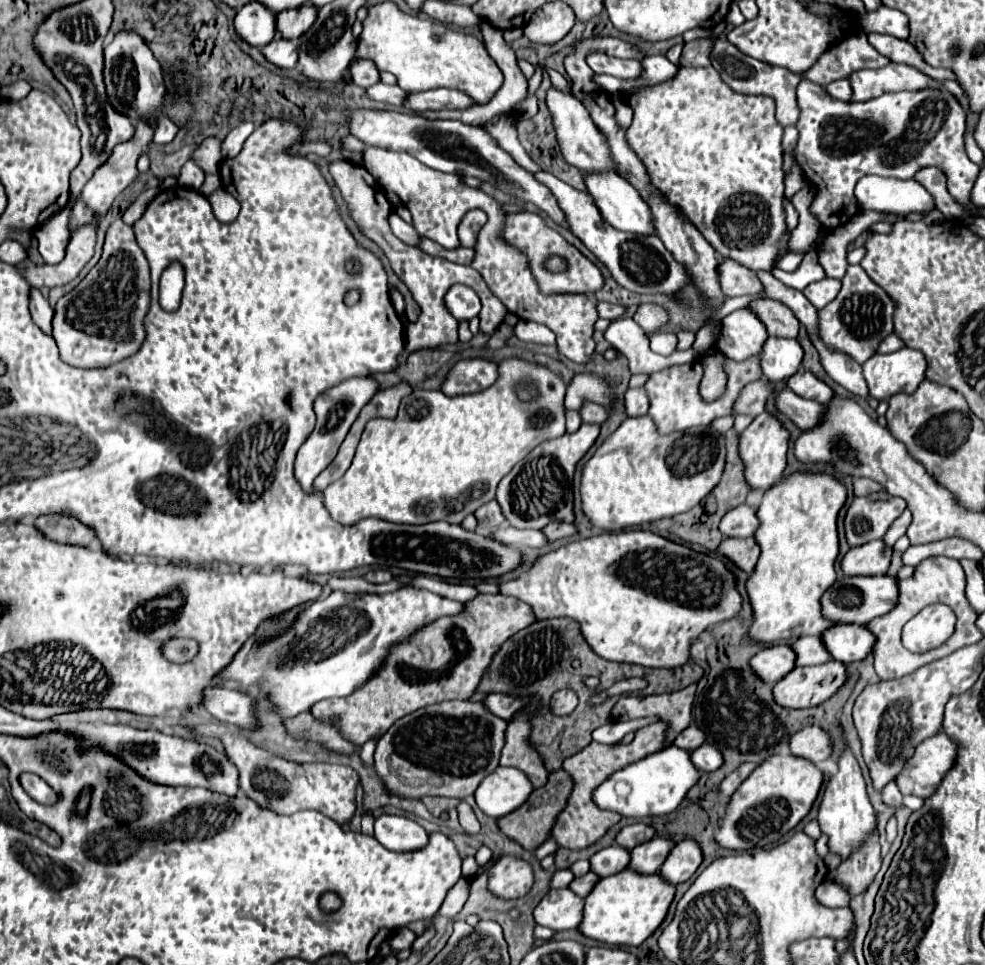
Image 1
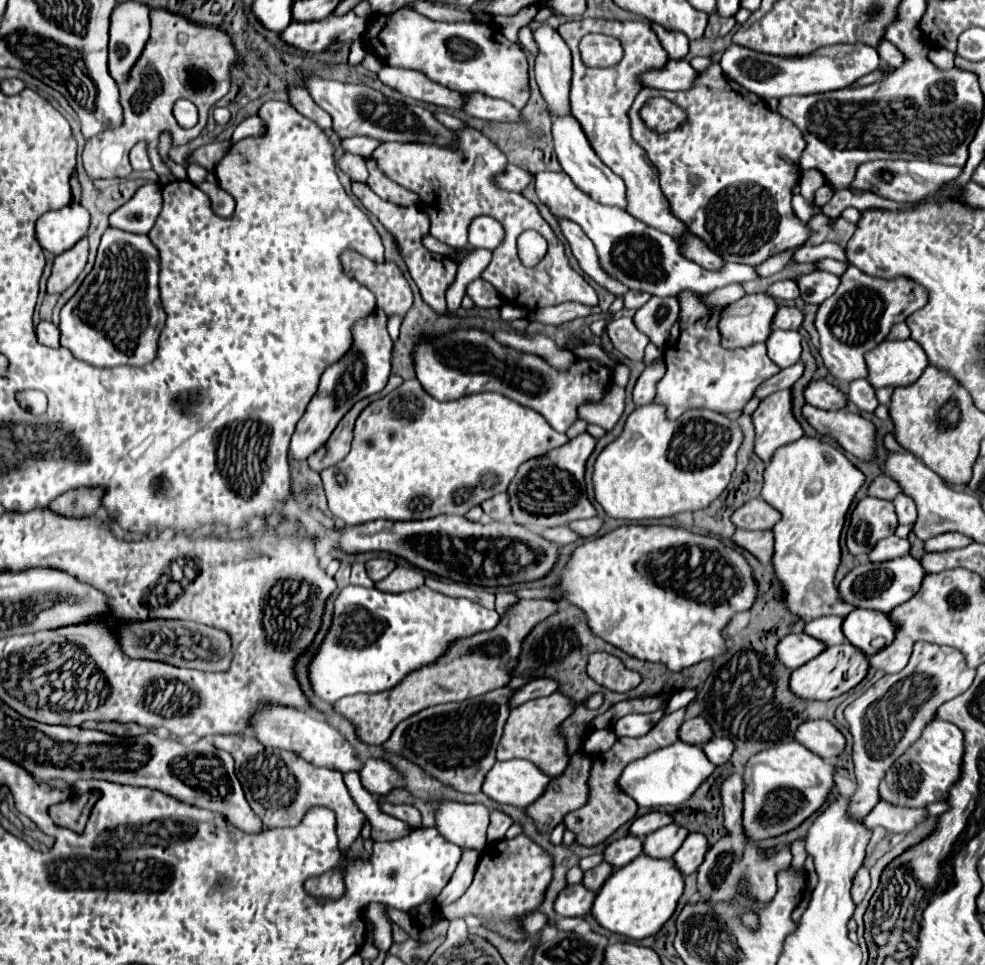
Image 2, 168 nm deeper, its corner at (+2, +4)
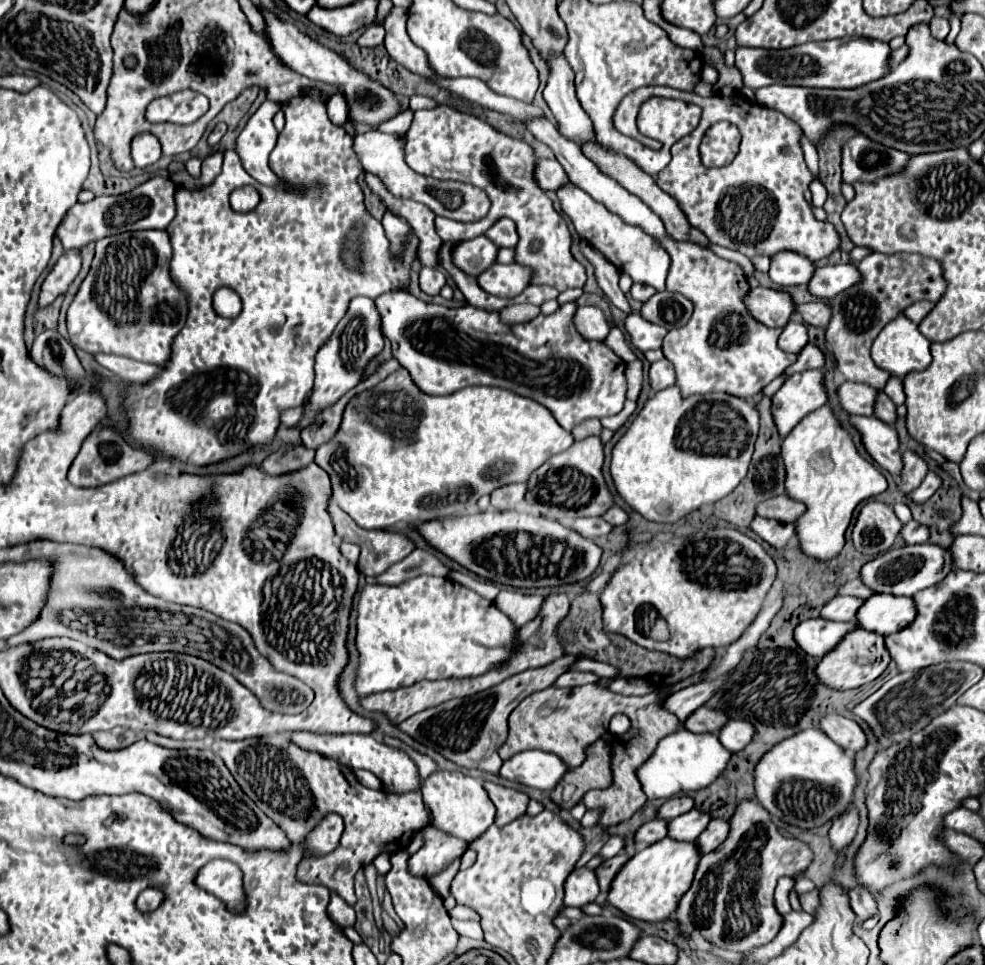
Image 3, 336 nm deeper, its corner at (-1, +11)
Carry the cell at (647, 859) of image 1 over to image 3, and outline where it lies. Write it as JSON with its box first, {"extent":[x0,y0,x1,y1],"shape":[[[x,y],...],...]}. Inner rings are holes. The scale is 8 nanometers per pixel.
{"extent":[667,810,709,842],"shape":[[[691,810],[675,820],[671,820],[667,824],[667,836],[675,838],[679,842],[695,842],[697,836],[705,830],[705,826],[709,824],[709,814],[699,812],[699,810]]]}

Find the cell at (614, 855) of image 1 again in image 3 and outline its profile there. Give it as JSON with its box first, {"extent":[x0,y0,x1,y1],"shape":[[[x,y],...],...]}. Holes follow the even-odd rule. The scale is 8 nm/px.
{"extent":[635,820,667,844],"shape":[[[651,820],[643,824],[635,832],[635,844],[655,844],[667,836],[667,822],[665,820]]]}

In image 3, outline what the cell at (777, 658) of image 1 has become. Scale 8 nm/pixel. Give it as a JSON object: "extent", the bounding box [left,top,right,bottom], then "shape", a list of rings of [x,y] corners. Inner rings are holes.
{"extent":[795,618,857,658],"shape":[[[811,618],[811,620],[805,620],[803,624],[799,624],[795,628],[795,642],[809,656],[821,658],[831,648],[835,648],[841,642],[841,638],[849,630],[853,630],[855,626],[857,626],[855,622],[845,622],[843,624],[843,622],[823,620],[823,618]]]}

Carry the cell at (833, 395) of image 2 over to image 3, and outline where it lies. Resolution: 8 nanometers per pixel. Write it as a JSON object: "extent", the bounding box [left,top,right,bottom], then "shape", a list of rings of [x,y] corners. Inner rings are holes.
{"extent":[837,382,875,414],"shape":[[[843,382],[837,388],[839,404],[849,414],[873,414],[873,400],[875,400],[875,388],[859,382]]]}

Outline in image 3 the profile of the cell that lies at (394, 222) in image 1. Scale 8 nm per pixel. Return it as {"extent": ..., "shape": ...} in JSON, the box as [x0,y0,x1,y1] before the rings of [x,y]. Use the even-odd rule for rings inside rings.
{"extent":[451,236,499,276],"shape":[[[477,236],[453,246],[451,262],[467,276],[479,276],[485,268],[495,262],[499,246],[495,246],[487,236]]]}

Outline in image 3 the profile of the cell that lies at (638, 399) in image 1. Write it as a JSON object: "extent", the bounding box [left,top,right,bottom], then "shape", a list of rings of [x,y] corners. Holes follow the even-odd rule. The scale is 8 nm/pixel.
{"extent":[649,360,675,392],"shape":[[[657,360],[651,364],[649,368],[649,386],[653,392],[659,392],[659,390],[665,390],[669,386],[675,384],[675,370],[673,370],[673,364],[669,360]]]}

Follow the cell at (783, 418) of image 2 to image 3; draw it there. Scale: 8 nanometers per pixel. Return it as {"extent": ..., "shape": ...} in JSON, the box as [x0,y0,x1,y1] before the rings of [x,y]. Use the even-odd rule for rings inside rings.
{"extent":[771,370,827,436],"shape":[[[823,370],[793,374],[771,398],[771,412],[779,436],[787,436],[807,414],[827,402],[823,390]]]}

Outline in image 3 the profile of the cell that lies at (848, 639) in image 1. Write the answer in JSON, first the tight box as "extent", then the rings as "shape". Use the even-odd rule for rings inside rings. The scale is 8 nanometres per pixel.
{"extent":[857,594,915,636],"shape":[[[873,594],[857,612],[857,626],[879,636],[889,636],[903,630],[915,618],[913,598]]]}

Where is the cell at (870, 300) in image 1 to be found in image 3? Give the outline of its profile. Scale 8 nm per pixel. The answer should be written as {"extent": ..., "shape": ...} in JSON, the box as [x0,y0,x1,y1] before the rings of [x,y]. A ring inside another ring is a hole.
{"extent":[827,252,945,390],"shape":[[[873,252],[865,256],[857,264],[857,268],[863,280],[855,284],[855,288],[849,288],[847,292],[841,292],[831,300],[833,316],[827,328],[827,344],[831,346],[837,360],[837,370],[845,376],[845,380],[863,382],[881,390],[891,374],[877,368],[871,358],[871,344],[875,336],[907,306],[919,300],[937,302],[945,292],[945,280],[941,276],[941,266],[937,260],[917,254],[887,256]]]}

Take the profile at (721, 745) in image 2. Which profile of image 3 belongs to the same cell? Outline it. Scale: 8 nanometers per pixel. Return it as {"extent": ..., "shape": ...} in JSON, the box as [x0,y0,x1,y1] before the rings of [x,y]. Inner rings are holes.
{"extent":[719,720,755,752],"shape":[[[731,720],[721,728],[719,740],[729,752],[739,752],[751,742],[753,732],[755,732],[755,728],[753,728],[751,722],[747,722],[747,720]]]}

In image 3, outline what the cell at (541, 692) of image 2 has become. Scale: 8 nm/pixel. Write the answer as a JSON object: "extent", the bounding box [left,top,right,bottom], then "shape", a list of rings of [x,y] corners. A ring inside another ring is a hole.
{"extent":[553,672,599,686],"shape":[[[565,672],[561,674],[553,686],[581,686],[581,684],[593,684],[599,676],[593,672]]]}

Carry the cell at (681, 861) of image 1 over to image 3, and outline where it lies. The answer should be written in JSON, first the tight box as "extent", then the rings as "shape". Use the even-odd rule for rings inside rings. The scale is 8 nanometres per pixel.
{"extent":[695,820,729,854],"shape":[[[711,820],[709,826],[699,834],[699,840],[695,842],[695,846],[699,848],[699,854],[707,854],[713,848],[717,848],[729,832],[729,824],[725,820]]]}

